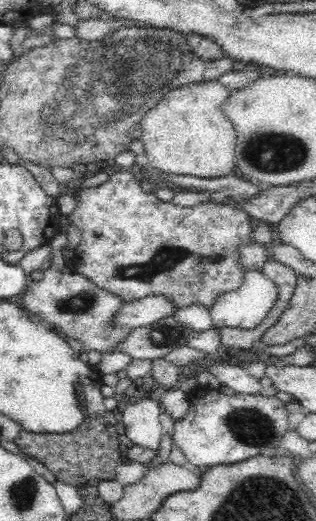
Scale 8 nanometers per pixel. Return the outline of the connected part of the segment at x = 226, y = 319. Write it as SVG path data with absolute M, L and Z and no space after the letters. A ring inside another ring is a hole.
M248 270L244 279L241 280L240 287L234 288L232 291L222 292L213 300L212 307L209 309L213 327L253 330L267 316L271 307L275 305L277 293L276 283L267 279L262 271Z

